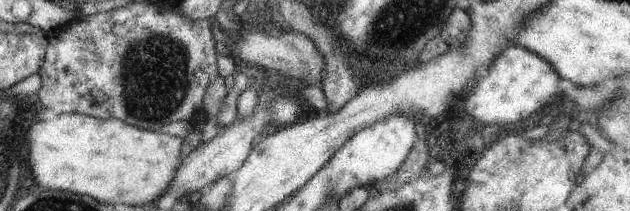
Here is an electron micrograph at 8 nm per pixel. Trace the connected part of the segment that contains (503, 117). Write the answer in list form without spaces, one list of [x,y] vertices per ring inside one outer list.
[[[513,44],[507,46],[499,55],[491,62],[483,75],[477,75],[476,84],[470,89],[470,92],[463,99],[464,111],[471,115],[475,121],[483,123],[488,130],[494,129],[499,125],[509,125],[526,119],[539,111],[539,109],[548,110],[555,102],[555,95],[560,92],[557,83],[561,81],[557,72],[547,63],[546,59],[540,58],[536,53],[530,52],[524,47]]]

